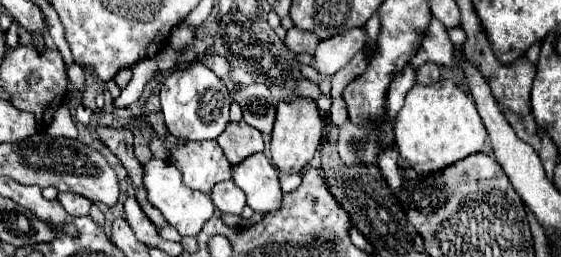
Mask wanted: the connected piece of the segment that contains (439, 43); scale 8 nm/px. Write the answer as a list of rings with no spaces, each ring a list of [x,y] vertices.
[[[431,18],[423,44],[409,64],[413,68],[419,68],[425,62],[435,62],[439,66],[453,66],[453,54],[455,46],[447,36],[447,28],[437,18]]]

